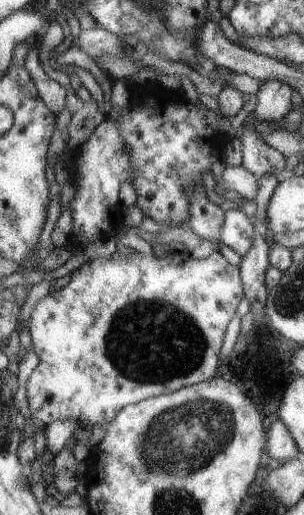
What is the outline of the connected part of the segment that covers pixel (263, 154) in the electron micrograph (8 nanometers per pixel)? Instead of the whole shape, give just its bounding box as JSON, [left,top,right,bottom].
[238,129,286,180]

